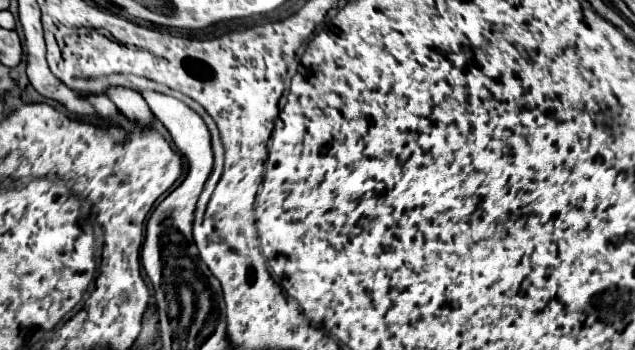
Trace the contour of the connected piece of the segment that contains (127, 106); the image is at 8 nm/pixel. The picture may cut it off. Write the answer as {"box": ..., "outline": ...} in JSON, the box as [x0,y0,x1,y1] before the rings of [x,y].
{"box":[107,86,153,124],"outline":[[[113,86],[107,90],[107,96],[115,102],[115,106],[129,118],[135,120],[139,124],[149,124],[153,114],[147,106],[147,102],[143,100],[143,96],[131,88],[121,88],[121,86]]]}

